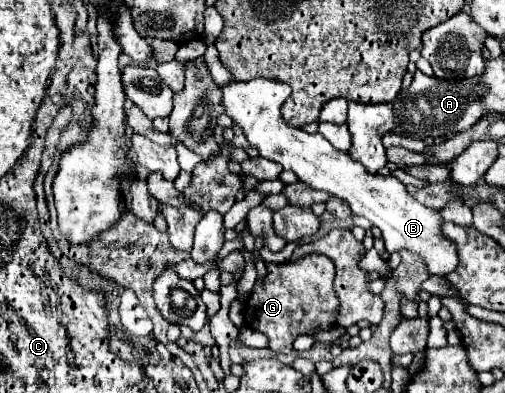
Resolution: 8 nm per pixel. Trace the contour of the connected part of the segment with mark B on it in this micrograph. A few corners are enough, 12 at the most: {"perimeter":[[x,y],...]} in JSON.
{"perimeter":[[252,79],[222,103],[262,157],[348,201],[388,253],[454,271],[442,215],[322,135],[284,123],[290,85]]}

